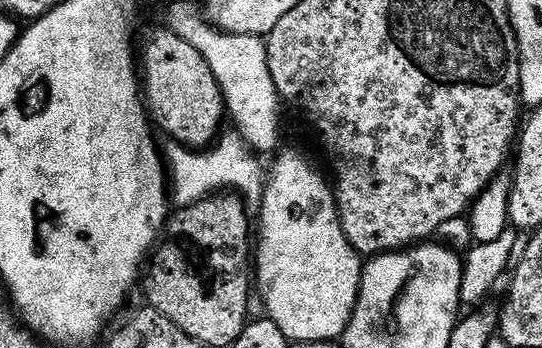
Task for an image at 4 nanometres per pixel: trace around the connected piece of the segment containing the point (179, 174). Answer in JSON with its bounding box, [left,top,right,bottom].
[166,130,265,205]

